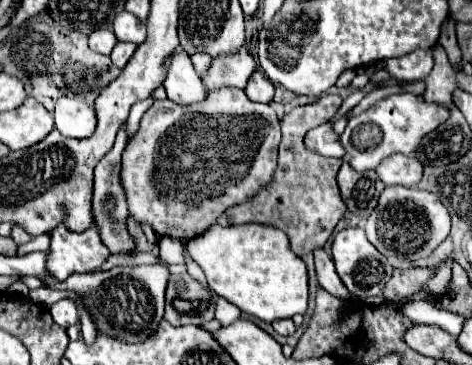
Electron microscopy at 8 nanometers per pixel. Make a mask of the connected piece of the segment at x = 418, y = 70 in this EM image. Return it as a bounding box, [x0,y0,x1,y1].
[383,51,433,83]

